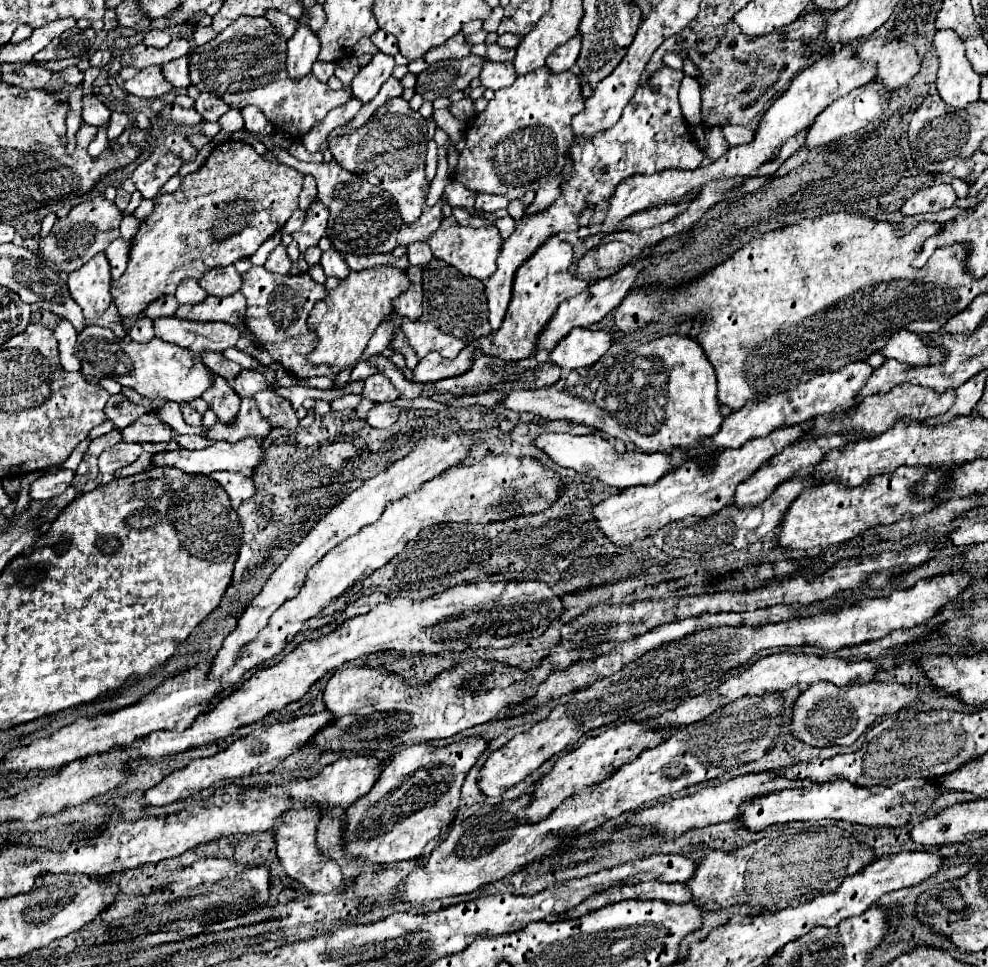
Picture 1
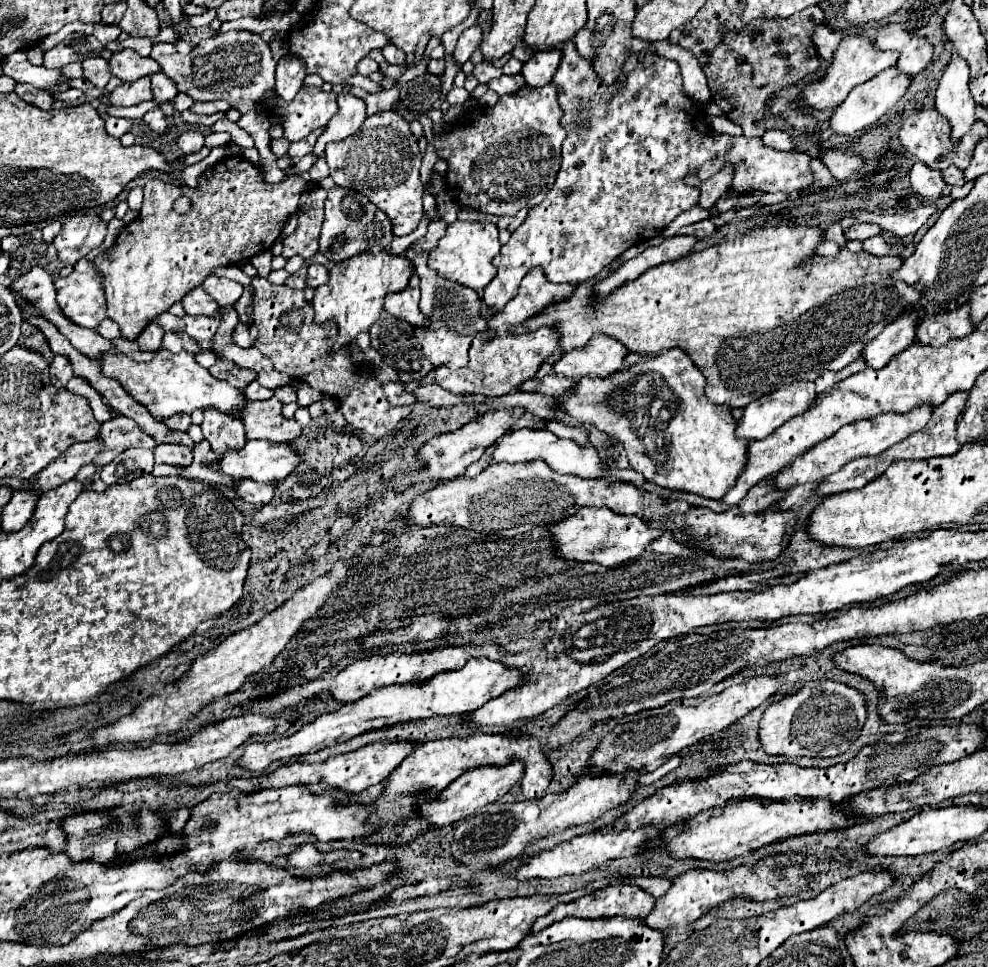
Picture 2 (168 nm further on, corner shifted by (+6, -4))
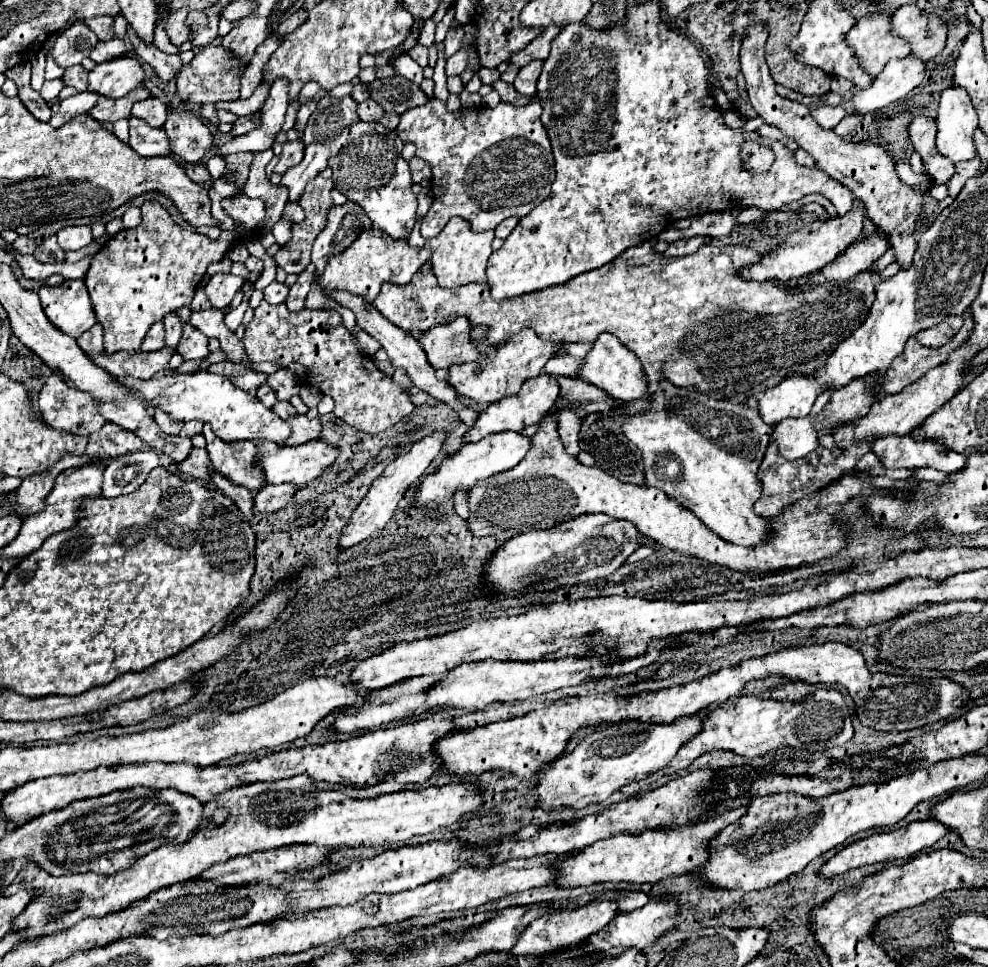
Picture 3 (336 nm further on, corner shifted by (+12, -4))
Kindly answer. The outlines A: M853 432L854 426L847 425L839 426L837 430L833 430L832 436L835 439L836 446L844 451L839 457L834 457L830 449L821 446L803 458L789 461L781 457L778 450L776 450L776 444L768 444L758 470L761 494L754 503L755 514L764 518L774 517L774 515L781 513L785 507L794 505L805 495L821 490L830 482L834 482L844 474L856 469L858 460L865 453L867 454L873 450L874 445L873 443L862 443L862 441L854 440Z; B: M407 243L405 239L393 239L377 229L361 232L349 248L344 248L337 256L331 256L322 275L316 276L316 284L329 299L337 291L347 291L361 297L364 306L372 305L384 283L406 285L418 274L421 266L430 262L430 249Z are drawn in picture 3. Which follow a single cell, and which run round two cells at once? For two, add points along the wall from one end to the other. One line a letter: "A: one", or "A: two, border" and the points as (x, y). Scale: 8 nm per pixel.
A: one
B: one

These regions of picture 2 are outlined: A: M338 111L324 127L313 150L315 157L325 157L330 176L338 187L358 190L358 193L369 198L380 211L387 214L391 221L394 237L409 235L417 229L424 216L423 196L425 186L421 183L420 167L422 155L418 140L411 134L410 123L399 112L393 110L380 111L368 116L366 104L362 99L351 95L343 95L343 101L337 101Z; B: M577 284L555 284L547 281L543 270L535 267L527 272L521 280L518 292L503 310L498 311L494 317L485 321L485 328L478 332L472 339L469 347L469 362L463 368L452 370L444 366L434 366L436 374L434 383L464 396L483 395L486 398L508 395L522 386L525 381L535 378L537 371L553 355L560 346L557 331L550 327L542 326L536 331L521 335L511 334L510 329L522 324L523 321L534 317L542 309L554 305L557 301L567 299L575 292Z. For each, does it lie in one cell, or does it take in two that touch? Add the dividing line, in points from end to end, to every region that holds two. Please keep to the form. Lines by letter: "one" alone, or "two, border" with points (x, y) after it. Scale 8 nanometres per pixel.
A: two, border (368, 116), (353, 134), (338, 142), (330, 143), (325, 148), (324, 155)
B: one

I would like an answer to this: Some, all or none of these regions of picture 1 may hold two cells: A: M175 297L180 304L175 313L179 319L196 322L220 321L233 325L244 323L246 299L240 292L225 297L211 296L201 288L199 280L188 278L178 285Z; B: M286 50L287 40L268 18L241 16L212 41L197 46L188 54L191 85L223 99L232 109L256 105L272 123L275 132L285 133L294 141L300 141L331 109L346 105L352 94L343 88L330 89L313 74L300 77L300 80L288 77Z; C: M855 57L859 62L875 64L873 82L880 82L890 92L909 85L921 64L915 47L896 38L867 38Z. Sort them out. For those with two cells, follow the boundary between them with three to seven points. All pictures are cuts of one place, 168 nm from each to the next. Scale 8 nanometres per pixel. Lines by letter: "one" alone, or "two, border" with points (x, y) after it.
A: two, border (208, 295), (200, 303), (180, 304)
B: one
C: one

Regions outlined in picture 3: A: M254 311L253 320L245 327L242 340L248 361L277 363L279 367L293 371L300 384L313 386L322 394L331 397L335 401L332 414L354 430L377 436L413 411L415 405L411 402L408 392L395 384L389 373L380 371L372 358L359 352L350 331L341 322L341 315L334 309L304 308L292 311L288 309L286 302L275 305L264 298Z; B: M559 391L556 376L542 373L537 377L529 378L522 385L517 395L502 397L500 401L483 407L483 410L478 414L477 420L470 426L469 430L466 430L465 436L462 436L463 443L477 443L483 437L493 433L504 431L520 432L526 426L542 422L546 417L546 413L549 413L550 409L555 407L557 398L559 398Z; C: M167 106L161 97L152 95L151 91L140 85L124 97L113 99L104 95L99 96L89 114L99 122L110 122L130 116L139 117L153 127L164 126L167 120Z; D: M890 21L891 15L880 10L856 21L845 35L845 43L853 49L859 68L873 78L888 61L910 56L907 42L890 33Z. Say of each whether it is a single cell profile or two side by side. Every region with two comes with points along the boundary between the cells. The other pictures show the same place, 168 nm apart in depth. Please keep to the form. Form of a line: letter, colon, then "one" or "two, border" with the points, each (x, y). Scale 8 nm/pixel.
A: one
B: one
C: two, border (151, 94), (137, 100), (132, 105), (132, 115)
D: one

